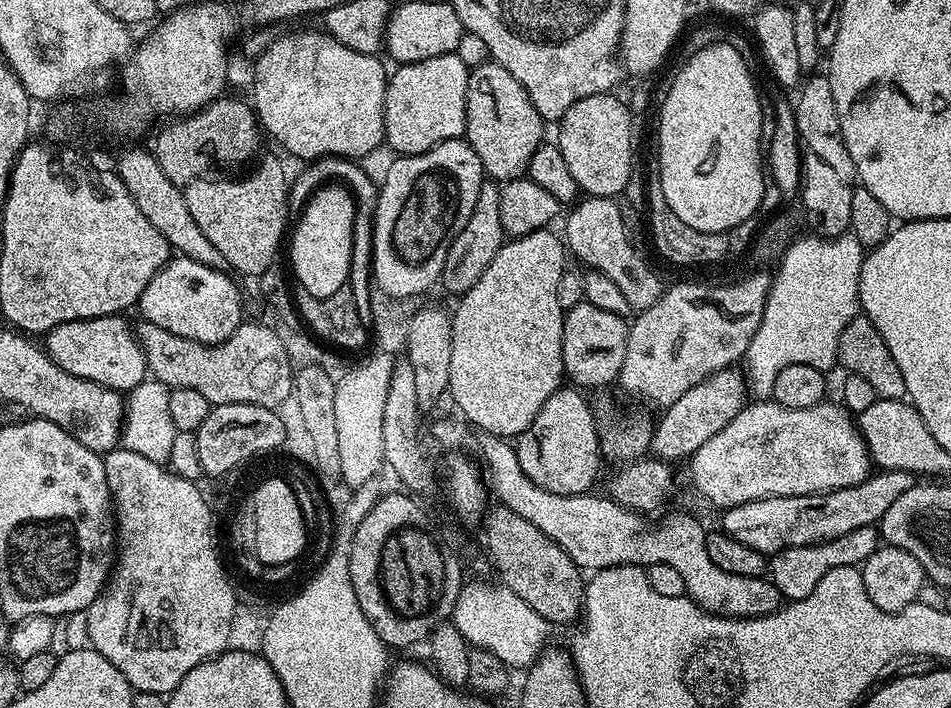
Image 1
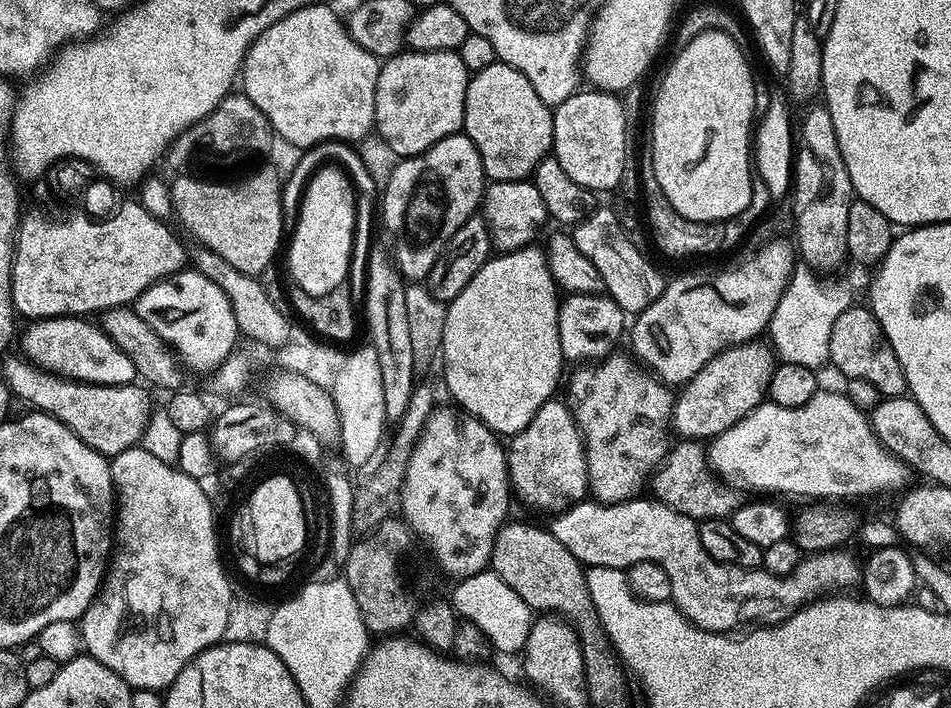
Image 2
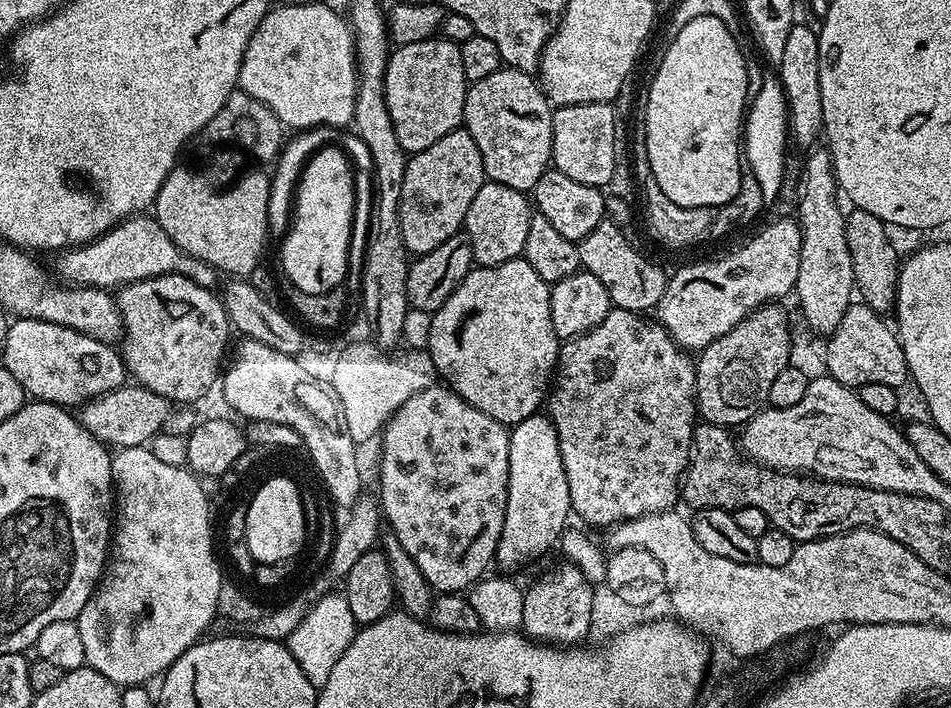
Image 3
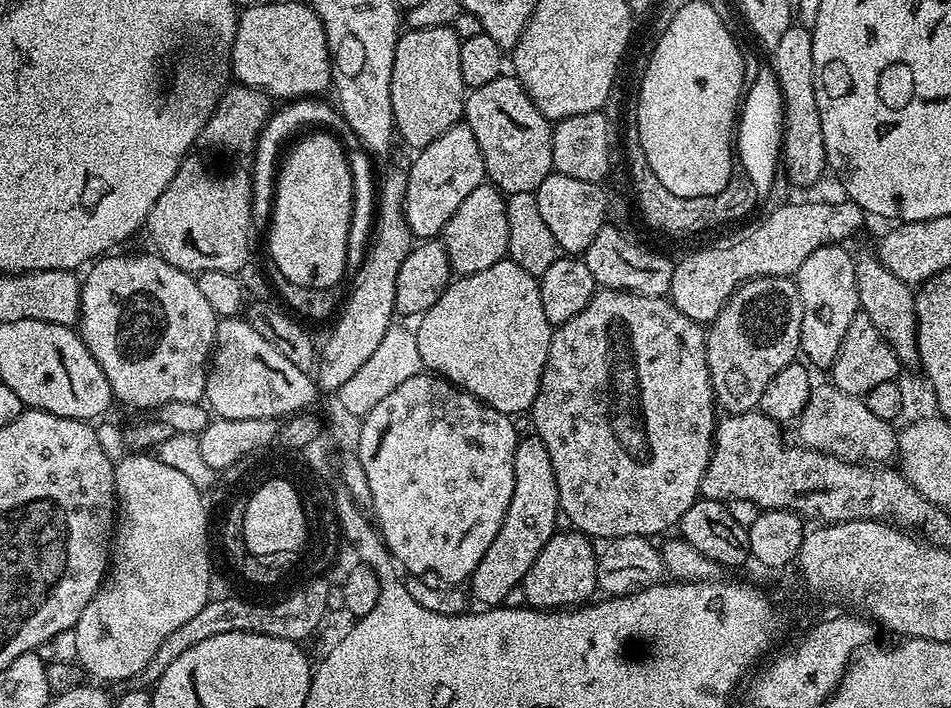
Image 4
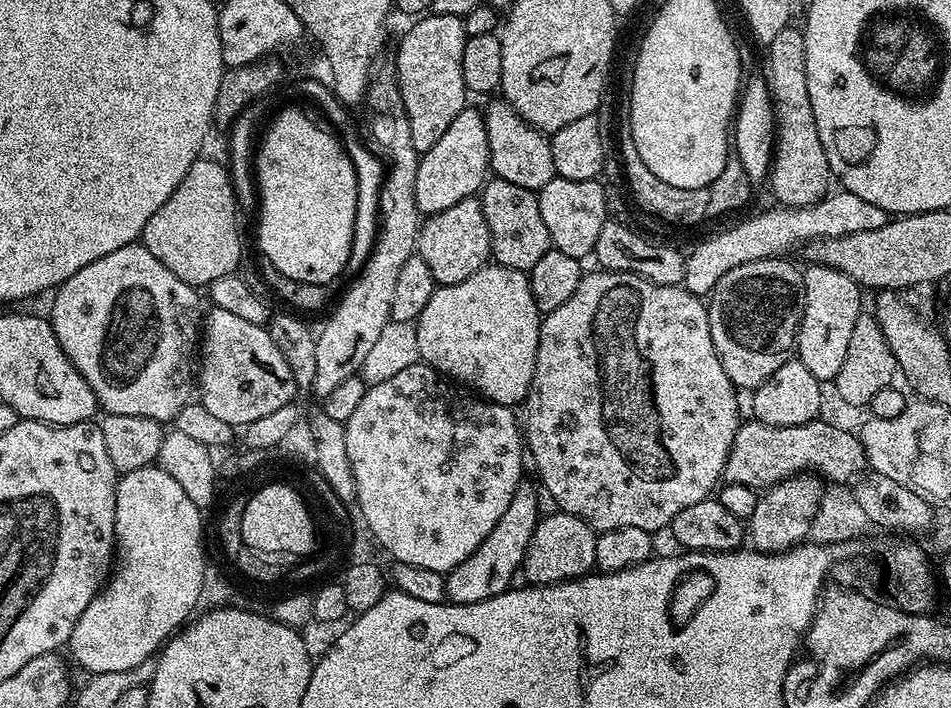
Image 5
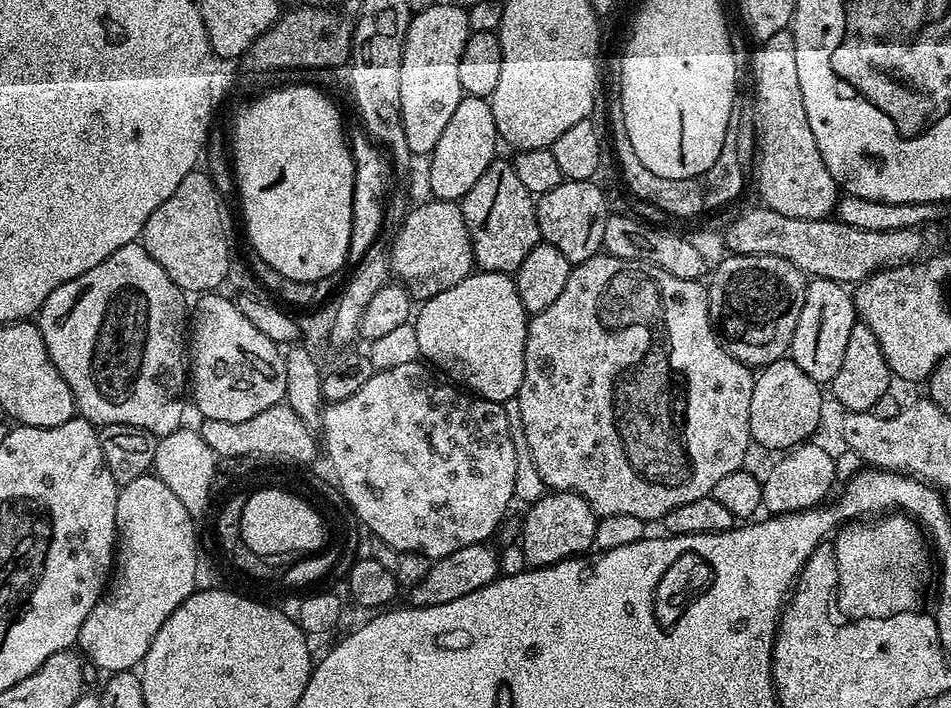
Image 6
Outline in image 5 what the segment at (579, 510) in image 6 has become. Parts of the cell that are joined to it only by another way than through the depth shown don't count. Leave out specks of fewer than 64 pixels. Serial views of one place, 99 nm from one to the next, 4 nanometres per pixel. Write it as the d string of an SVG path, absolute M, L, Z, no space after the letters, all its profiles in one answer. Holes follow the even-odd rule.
M557 511L549 516L541 516L540 521L536 523L534 534L530 538L530 546L524 555L522 565L522 576L525 576L529 585L538 584L561 584L567 580L577 580L579 576L589 575L596 568L596 559L594 558L594 546L596 545L597 533L582 518L574 514L566 514Z

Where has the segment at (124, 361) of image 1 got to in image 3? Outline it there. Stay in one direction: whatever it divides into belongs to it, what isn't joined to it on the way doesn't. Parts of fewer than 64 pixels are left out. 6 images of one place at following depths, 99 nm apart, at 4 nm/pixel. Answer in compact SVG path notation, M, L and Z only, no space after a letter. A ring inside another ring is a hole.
M13 319L2 352L3 368L18 378L25 393L48 404L83 406L126 384L124 359L113 345L78 334L66 326L54 326L54 322Z

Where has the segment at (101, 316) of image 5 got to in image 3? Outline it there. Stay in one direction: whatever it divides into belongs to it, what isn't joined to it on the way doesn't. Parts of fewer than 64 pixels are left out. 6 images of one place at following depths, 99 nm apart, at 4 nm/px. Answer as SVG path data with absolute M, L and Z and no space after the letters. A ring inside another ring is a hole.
M175 274L125 284L114 297L123 324L122 357L127 375L131 379L133 376L136 379L133 381L139 387L154 390L154 394L162 394L168 401L180 406L188 406L196 402L192 400L202 399L211 390L212 383L215 380L217 383L226 360L224 347L228 344L230 325L223 299L213 289L203 288L193 280Z

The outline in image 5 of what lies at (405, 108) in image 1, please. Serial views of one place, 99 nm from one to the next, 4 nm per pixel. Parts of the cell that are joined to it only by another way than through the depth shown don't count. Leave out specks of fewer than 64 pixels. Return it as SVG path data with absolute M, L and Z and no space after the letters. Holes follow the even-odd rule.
M425 14L400 40L396 48L394 71L402 94L402 106L406 106L406 118L410 118L410 134L414 150L420 153L430 150L454 118L466 106L466 89L462 82L462 50L464 49L464 21L461 17L442 14Z

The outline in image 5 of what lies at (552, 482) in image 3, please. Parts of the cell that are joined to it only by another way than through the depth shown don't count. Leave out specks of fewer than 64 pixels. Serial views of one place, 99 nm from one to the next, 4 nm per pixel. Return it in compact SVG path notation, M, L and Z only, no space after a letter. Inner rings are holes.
M521 482L516 487L516 493L512 495L510 506L506 506L506 514L498 518L498 526L486 534L482 546L474 550L458 566L446 573L444 577L444 595L450 604L473 604L474 602L486 602L486 598L494 598L498 594L507 592L513 587L512 580L521 571L524 555L530 546L530 538L536 529L536 523L540 521L540 507L536 497L538 488L535 483Z

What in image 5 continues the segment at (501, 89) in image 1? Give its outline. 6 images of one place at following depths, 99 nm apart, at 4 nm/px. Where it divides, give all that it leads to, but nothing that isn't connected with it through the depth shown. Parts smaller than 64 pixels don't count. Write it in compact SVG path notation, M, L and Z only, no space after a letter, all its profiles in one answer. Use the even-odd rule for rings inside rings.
M497 98L489 108L485 107L483 114L486 142L490 142L488 167L491 175L497 180L514 182L514 186L522 186L526 190L539 193L540 188L546 186L546 182L557 176L551 139L526 123L503 98Z

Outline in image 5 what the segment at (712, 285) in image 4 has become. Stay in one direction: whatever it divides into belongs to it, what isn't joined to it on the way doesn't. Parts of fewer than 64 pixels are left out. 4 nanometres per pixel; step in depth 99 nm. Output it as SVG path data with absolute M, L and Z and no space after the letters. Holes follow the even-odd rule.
M843 190L829 191L817 204L805 208L785 208L775 206L769 212L760 212L709 240L704 240L691 253L687 253L684 262L683 287L695 296L704 298L711 293L712 288L726 274L726 270L734 270L734 266L742 266L746 262L770 260L781 254L788 254L795 244L807 245L809 240L829 240L842 238L846 234L862 234L866 230L879 230L886 226L890 214L882 210L880 204L866 202L858 198L858 194Z

